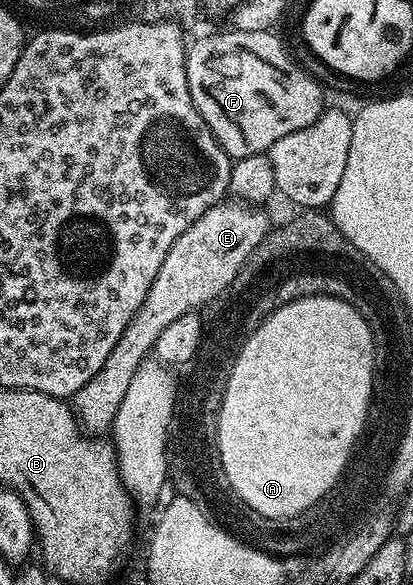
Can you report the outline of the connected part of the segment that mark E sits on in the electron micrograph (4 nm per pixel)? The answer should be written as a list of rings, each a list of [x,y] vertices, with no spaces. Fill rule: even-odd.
[[[233,199],[222,200],[209,208],[172,244],[147,299],[133,316],[119,342],[112,348],[104,367],[74,394],[73,409],[86,432],[101,435],[104,434],[101,432],[108,432],[112,428],[120,403],[134,375],[154,350],[165,323],[175,319],[187,307],[199,305],[201,301],[213,297],[215,293],[224,294],[229,289],[228,285],[232,286],[236,282],[238,273],[248,262],[255,247],[259,247],[259,243],[271,231],[269,217],[265,211],[264,208],[238,203]],[[199,271],[217,271],[217,275],[213,275],[217,277],[217,281],[207,281],[209,291],[205,289],[205,293],[195,293],[195,289],[191,289],[195,281],[193,273]],[[213,287],[217,287],[219,291],[213,291]]]

